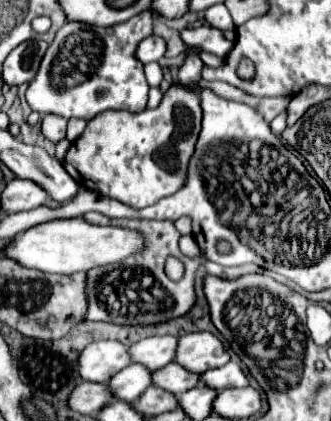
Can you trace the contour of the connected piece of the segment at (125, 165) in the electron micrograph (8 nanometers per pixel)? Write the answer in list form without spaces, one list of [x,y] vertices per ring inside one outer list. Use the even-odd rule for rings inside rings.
[[[172,86],[158,108],[132,114],[106,110],[92,118],[76,142],[72,142],[64,168],[86,190],[122,200],[132,208],[146,208],[170,196],[186,184],[186,172],[198,132],[202,128],[202,108],[196,92]]]

